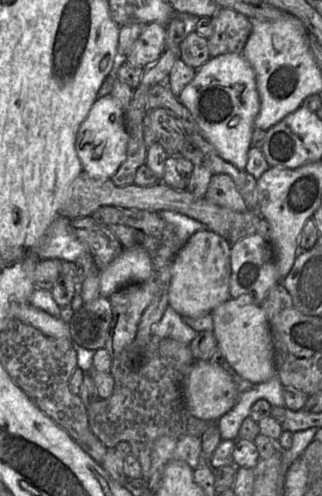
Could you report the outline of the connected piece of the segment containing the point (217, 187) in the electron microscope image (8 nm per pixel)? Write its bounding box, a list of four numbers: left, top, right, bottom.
[205,174,249,212]

